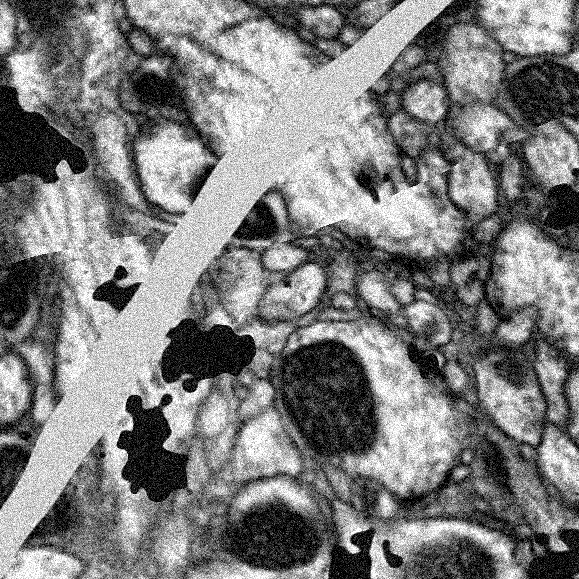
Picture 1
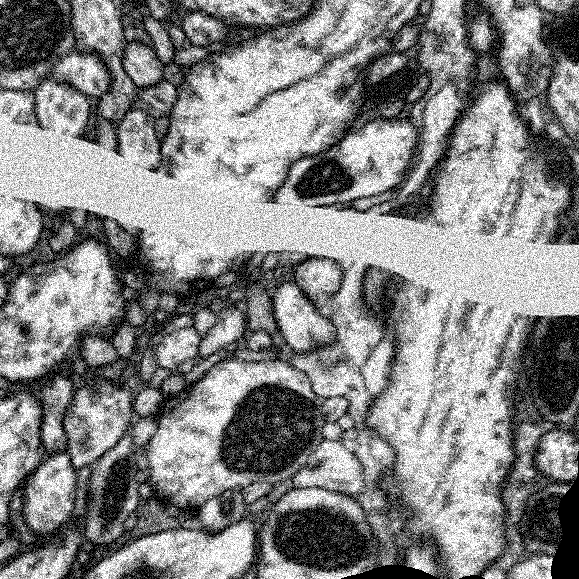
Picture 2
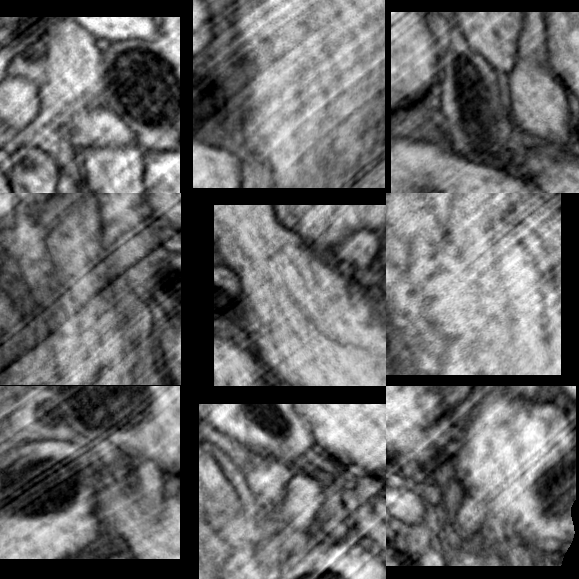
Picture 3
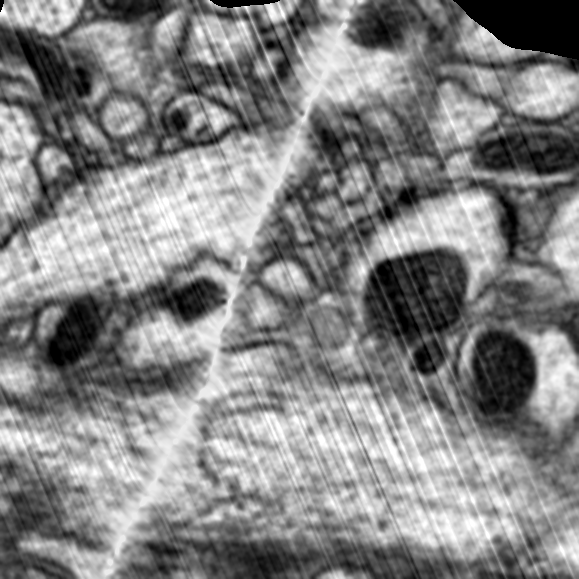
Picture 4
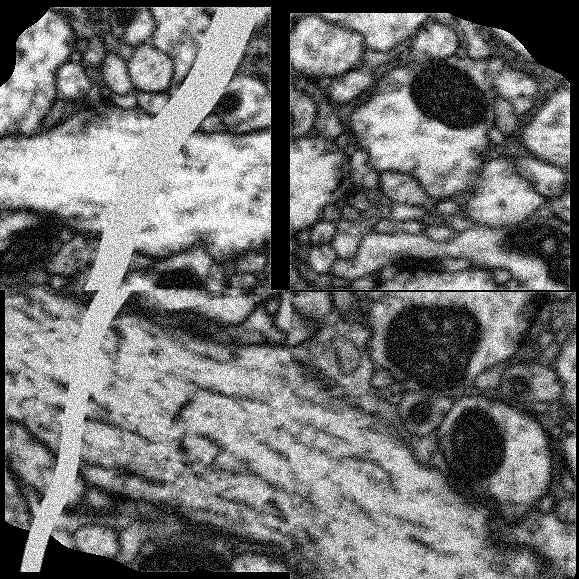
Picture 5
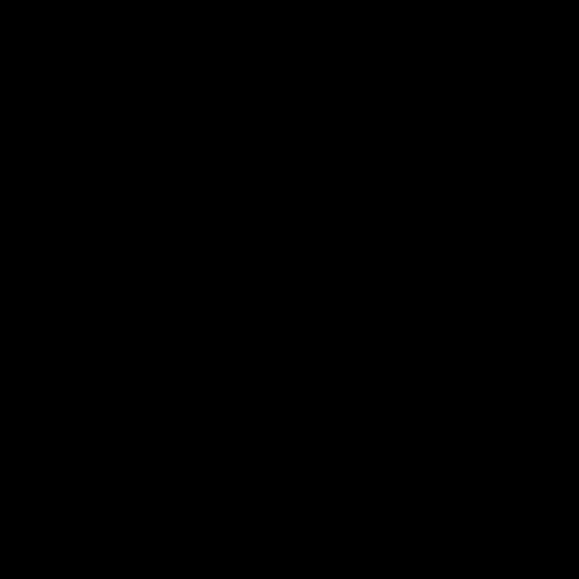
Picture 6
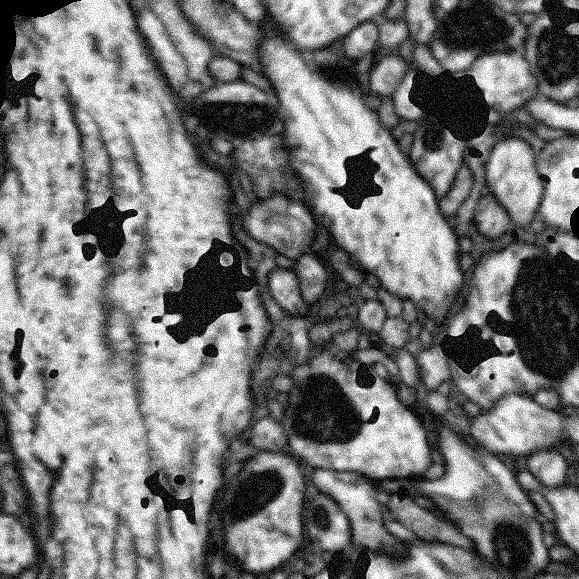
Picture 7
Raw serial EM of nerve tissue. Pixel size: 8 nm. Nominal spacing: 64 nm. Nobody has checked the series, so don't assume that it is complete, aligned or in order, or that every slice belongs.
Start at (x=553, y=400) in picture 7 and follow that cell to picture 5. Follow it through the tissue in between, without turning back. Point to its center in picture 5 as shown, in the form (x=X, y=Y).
(x=507, y=122)

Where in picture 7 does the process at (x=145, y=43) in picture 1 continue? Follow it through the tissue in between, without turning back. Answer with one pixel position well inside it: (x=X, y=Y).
(x=224, y=68)

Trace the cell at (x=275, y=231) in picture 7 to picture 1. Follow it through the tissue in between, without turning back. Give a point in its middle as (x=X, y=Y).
(x=178, y=173)

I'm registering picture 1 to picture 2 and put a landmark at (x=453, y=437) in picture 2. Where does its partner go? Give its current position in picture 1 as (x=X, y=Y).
(x=147, y=400)

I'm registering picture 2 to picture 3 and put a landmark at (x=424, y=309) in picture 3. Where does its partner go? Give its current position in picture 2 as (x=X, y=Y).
(x=499, y=359)

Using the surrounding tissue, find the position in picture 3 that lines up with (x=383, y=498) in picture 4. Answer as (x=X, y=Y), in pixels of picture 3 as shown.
(x=298, y=30)

